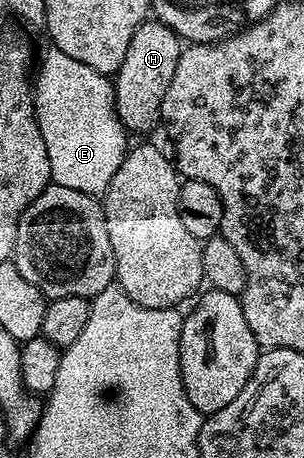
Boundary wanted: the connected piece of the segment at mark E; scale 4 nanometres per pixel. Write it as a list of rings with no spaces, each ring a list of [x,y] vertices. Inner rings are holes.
[[[53,47],[47,50],[32,84],[34,116],[38,118],[40,135],[44,135],[51,182],[98,197],[105,194],[128,152],[128,130],[120,123],[114,106],[111,78],[72,59],[72,55],[64,55],[64,51]]]

